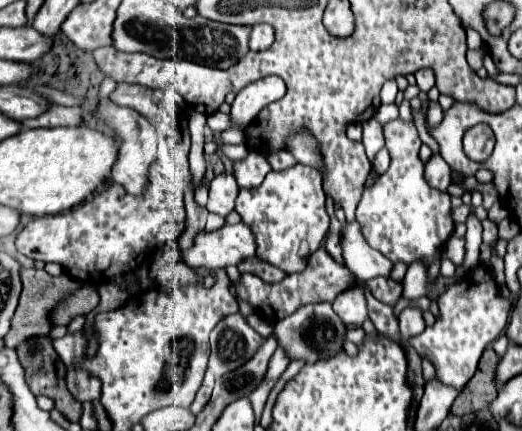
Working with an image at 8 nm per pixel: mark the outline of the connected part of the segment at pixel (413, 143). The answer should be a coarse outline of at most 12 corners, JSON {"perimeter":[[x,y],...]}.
{"perimeter":[[384,124],[390,168],[356,220],[390,262],[430,266],[454,232],[414,124]]}

